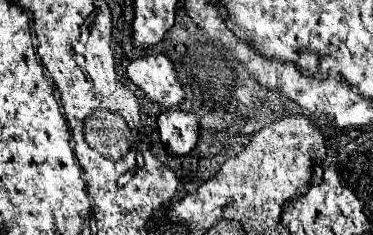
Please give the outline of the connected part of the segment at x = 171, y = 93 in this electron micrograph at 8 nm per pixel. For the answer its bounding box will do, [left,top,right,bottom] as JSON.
[127,54,185,106]

